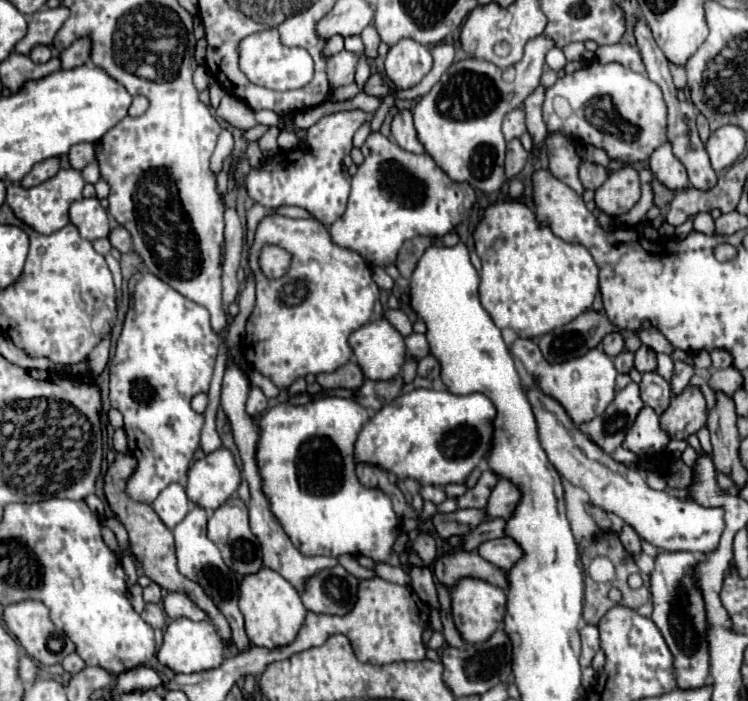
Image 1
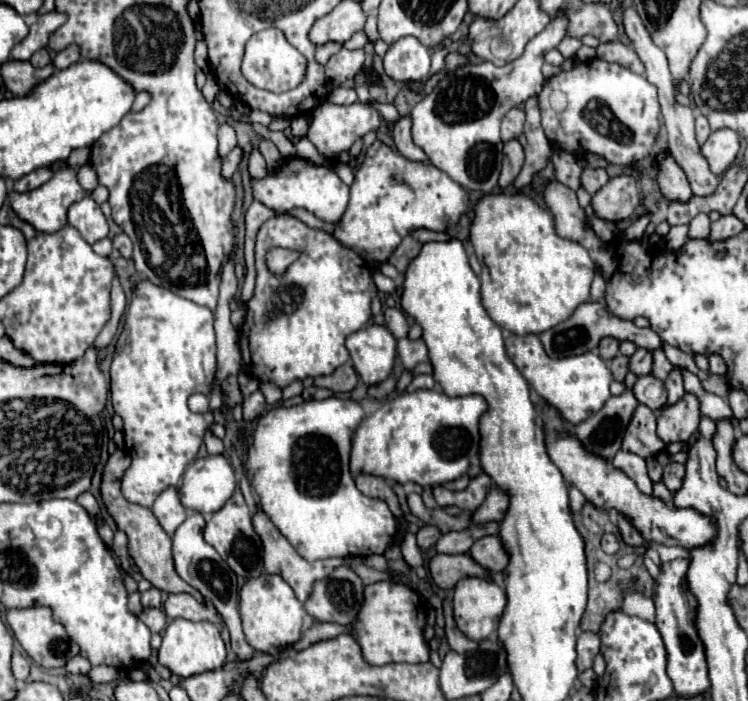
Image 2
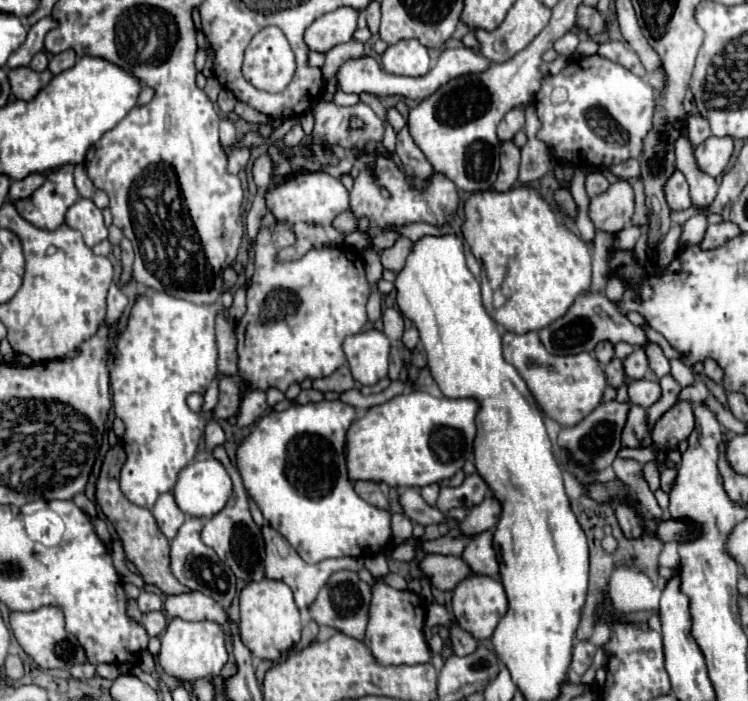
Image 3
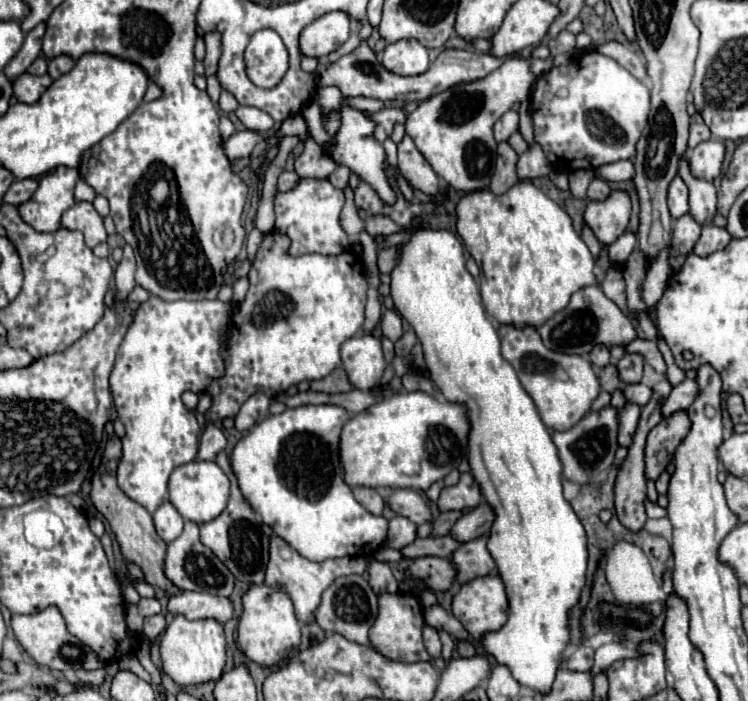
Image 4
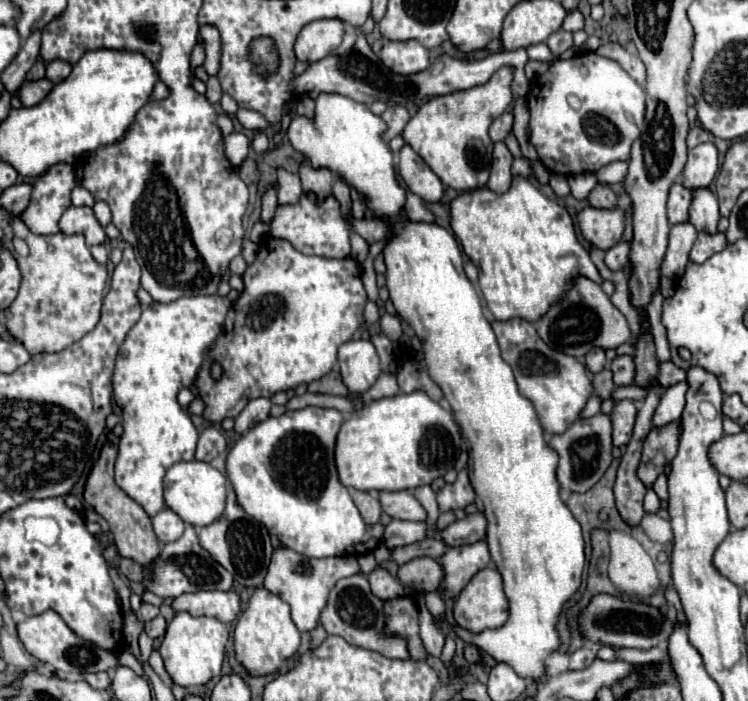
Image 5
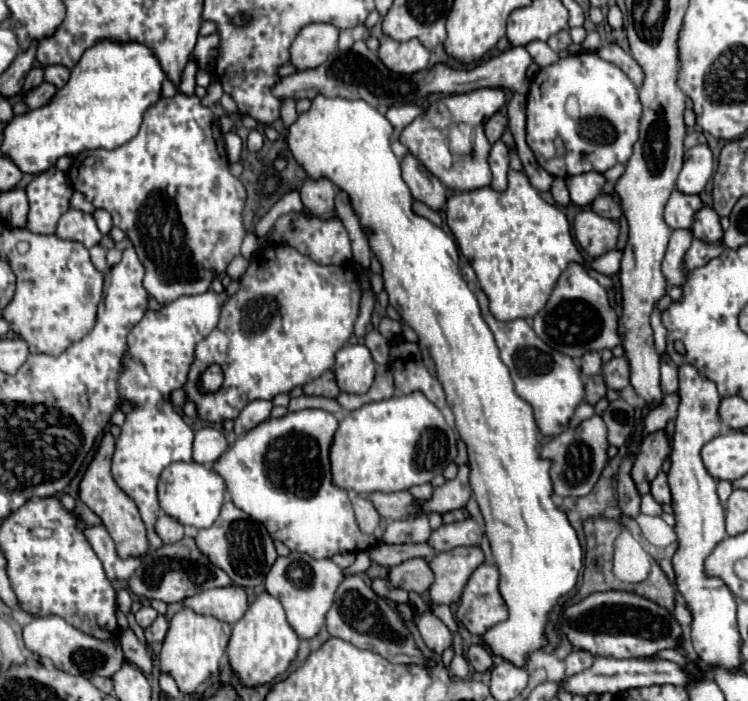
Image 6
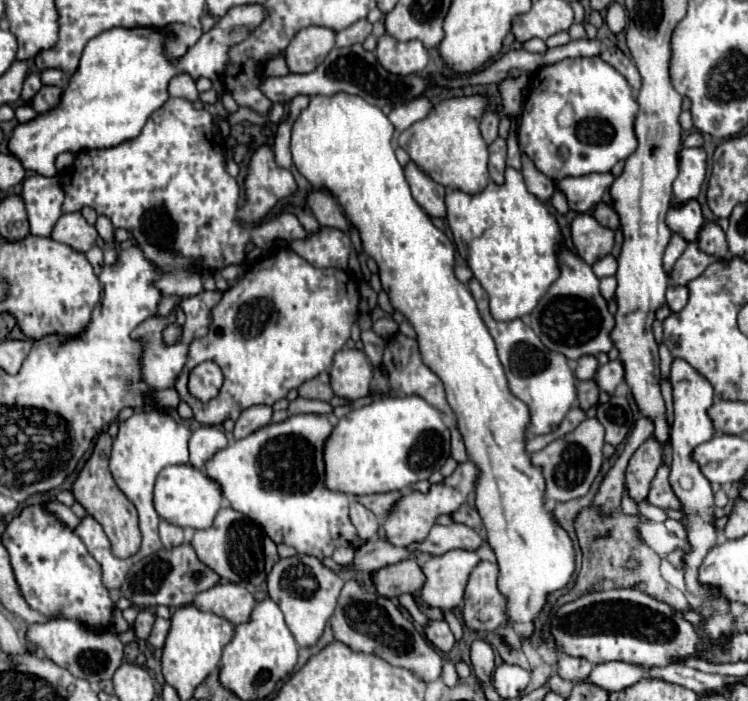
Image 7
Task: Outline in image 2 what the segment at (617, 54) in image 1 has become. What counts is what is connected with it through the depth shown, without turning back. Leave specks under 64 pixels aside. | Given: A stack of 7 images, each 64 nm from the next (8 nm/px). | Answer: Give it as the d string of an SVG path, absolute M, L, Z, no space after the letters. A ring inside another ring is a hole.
M608 42L608 44L600 44L596 48L596 58L606 60L606 62L616 62L636 74L644 74L644 64L640 62L640 58L636 56L634 48L622 44L622 42Z

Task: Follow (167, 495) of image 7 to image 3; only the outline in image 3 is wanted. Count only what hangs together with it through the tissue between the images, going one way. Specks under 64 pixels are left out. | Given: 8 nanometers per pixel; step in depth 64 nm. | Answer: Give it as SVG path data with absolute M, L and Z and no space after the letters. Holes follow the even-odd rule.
M214 456L194 460L192 464L188 464L180 472L176 486L174 486L174 498L176 498L178 508L184 514L190 514L196 518L212 518L216 512L220 512L224 508L230 494L232 494L232 480L230 480L226 468L222 466L222 462L216 460Z

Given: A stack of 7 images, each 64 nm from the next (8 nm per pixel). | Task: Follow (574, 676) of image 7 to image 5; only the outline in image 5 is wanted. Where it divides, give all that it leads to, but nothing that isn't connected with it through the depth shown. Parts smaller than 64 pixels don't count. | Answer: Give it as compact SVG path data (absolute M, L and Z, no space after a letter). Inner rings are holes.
M580 648L570 654L570 670L582 670L588 668L594 662L596 654L590 648Z

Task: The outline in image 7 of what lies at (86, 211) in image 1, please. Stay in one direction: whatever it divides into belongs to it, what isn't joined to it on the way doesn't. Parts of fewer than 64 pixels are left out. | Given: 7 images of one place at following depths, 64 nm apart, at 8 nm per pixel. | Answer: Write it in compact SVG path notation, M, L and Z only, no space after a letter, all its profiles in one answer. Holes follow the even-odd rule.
M80 212L62 214L52 230L52 238L72 246L78 252L88 252L98 238L98 232Z

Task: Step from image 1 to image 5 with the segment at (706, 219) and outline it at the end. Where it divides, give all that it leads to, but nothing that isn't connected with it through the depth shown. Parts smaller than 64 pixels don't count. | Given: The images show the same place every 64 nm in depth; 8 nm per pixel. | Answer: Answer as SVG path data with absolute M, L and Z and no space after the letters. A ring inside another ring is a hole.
M690 222L674 224L670 230L670 244L668 252L662 262L662 276L664 278L680 278L684 274L684 268L688 264L688 254L692 250L692 244L696 240L698 232Z

